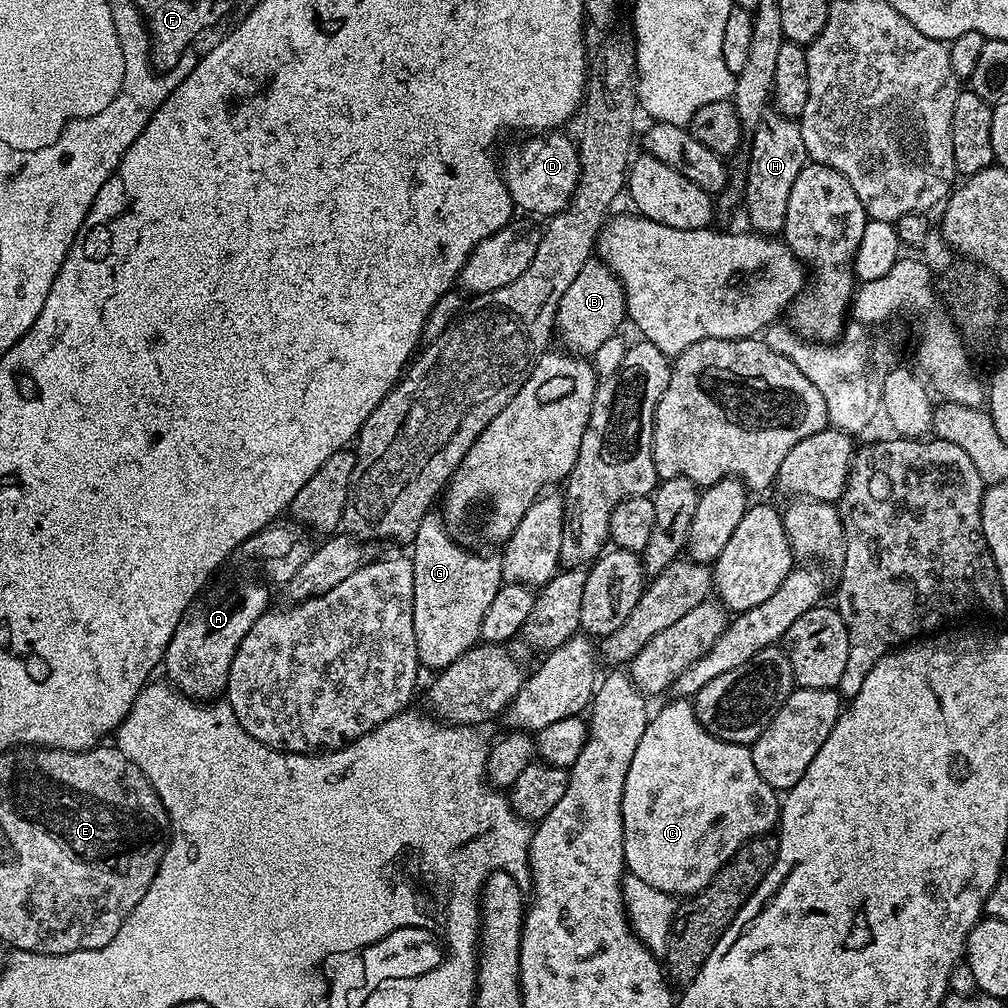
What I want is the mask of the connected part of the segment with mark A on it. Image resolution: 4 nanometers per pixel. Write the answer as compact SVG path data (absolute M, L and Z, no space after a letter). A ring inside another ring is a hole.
M240 580L237 584L224 584L221 588L209 587L182 614L182 622L178 622L178 630L174 630L162 661L171 687L181 696L212 702L225 695L230 666L242 638L250 634L250 626L254 626L254 622L258 622L263 612L270 608L269 585L256 580Z

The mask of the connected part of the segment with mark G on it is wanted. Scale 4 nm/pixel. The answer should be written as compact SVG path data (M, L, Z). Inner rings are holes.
M435 514L422 518L414 538L410 541L410 548L414 570L414 642L418 646L418 658L425 669L443 670L450 666L450 662L462 658L466 650L481 643L482 618L486 615L494 594L498 594L500 585L505 583L500 556L463 548L445 530L443 519Z

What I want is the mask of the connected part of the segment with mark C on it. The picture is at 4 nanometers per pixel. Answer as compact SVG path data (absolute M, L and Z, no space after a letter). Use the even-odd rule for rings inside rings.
M676 698L671 702L673 704L666 705L657 716L655 713L649 719L646 734L642 734L642 742L638 742L638 750L634 750L634 762L630 762L630 770L626 770L626 782L622 790L624 867L634 878L646 882L646 886L654 890L668 892L674 898L687 898L701 892L746 841L754 839L755 836L767 836L779 825L782 800L777 789L770 787L766 778L758 774L758 769L754 767L751 747L731 744L711 736L696 720L696 709L687 699Z

